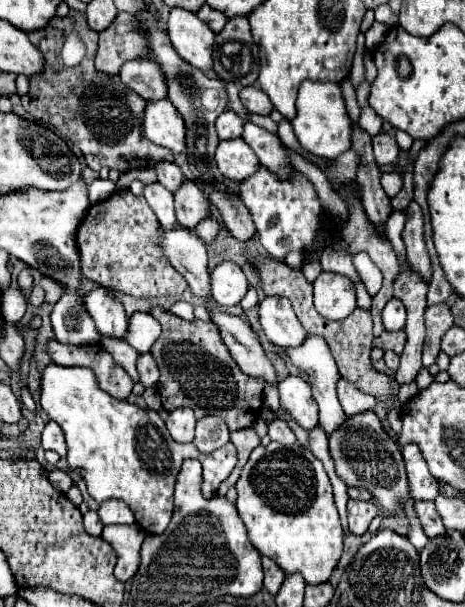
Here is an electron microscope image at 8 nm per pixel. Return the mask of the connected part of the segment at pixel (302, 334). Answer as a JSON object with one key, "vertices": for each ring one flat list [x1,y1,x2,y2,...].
{"vertices":[[265,298,259,304,259,318,265,336,281,348,301,346,301,342,307,338,307,330,297,320,287,298]]}

